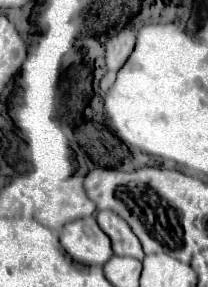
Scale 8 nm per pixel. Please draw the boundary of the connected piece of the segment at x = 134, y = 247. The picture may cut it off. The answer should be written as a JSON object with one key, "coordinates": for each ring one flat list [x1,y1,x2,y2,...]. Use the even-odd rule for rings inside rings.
{"coordinates":[[98,211,96,221,98,221,100,229,112,239,112,247,114,247,116,255,134,257,134,259,144,257,144,251,142,251,138,237,114,211]]}

